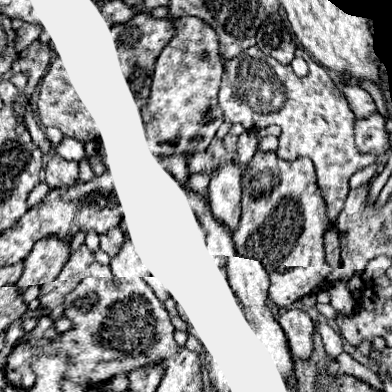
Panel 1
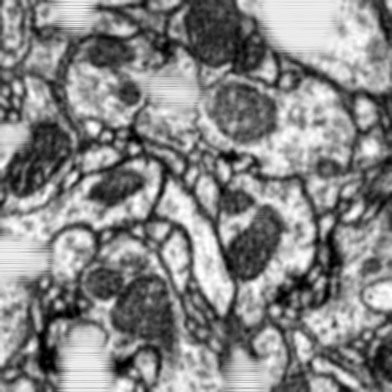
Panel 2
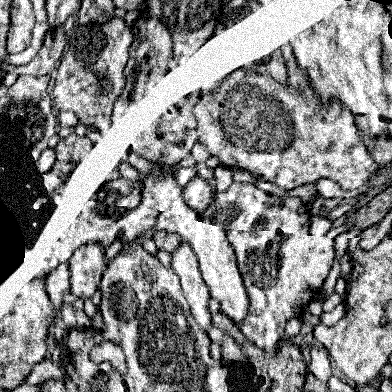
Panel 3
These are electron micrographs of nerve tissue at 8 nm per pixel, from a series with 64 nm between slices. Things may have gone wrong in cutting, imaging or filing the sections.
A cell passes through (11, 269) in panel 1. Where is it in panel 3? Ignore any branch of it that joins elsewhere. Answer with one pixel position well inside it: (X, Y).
(56, 284)

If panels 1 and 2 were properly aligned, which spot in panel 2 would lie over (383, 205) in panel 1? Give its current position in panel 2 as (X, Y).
(373, 213)

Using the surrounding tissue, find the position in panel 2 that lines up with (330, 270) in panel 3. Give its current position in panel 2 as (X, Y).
(314, 258)

